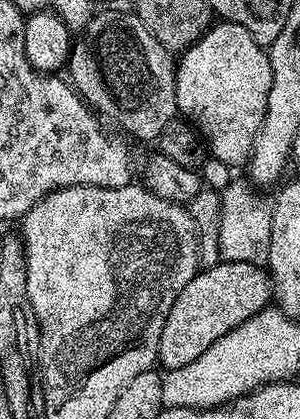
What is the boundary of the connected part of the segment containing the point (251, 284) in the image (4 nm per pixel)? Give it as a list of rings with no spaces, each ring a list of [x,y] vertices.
[[[221,260],[216,263],[200,269],[193,280],[178,293],[177,300],[170,308],[161,332],[157,359],[166,371],[191,364],[210,344],[270,305],[273,287],[264,267],[247,261]]]

